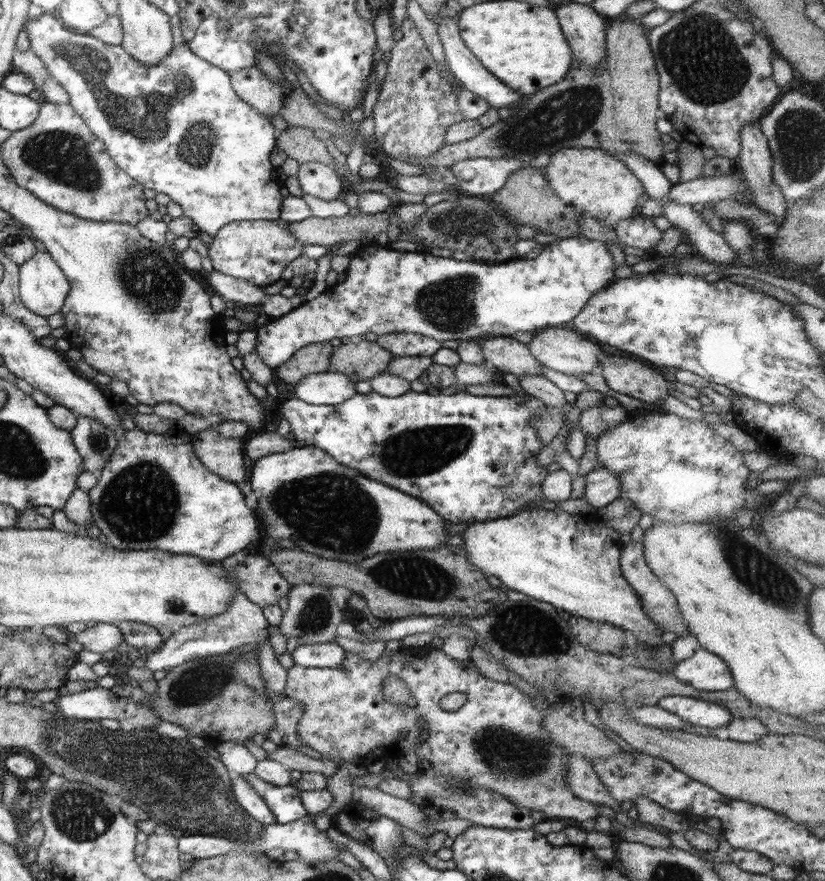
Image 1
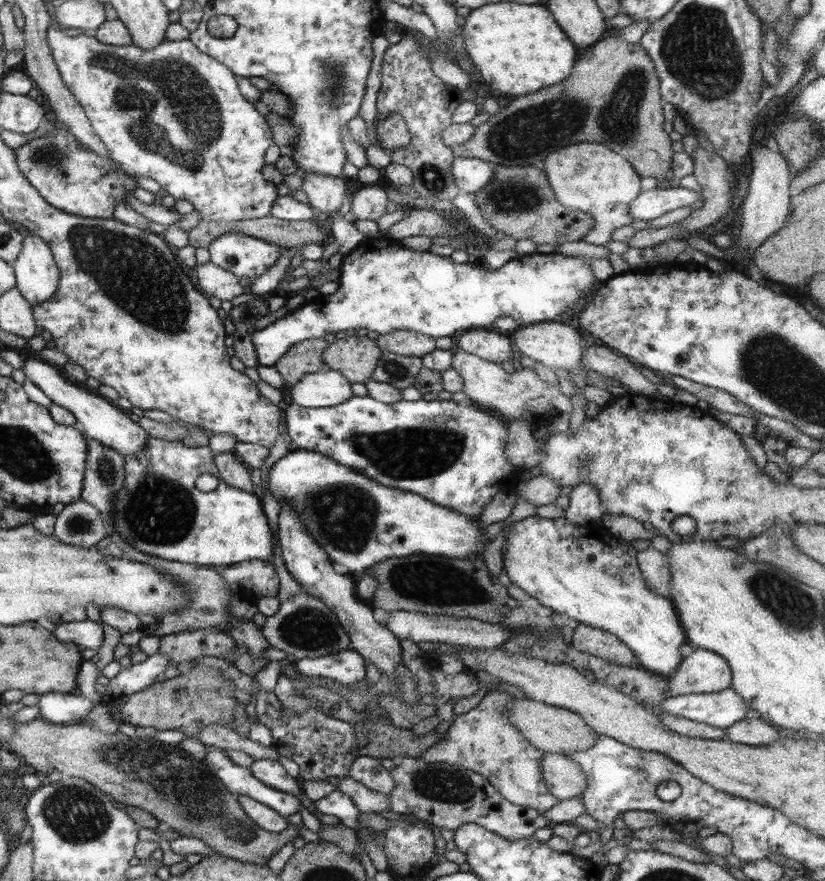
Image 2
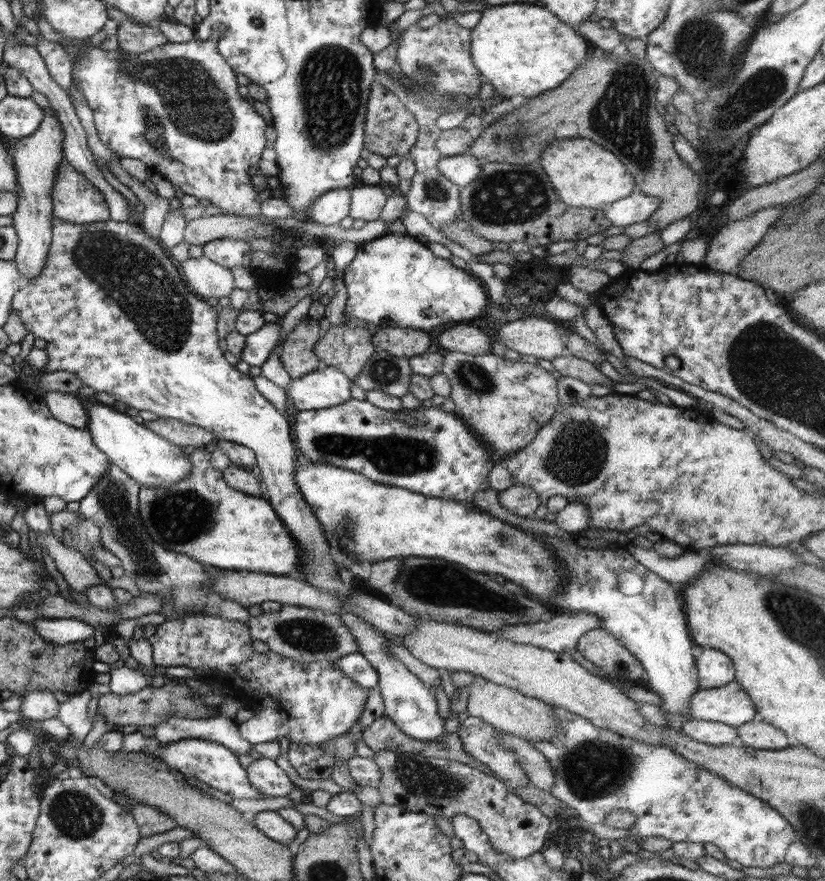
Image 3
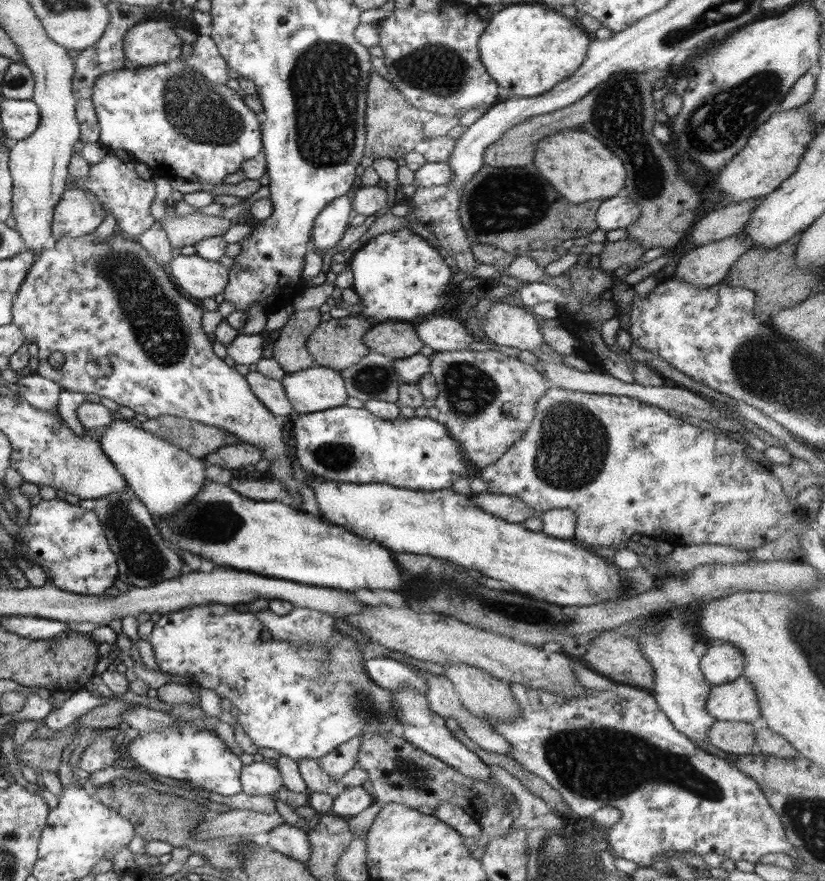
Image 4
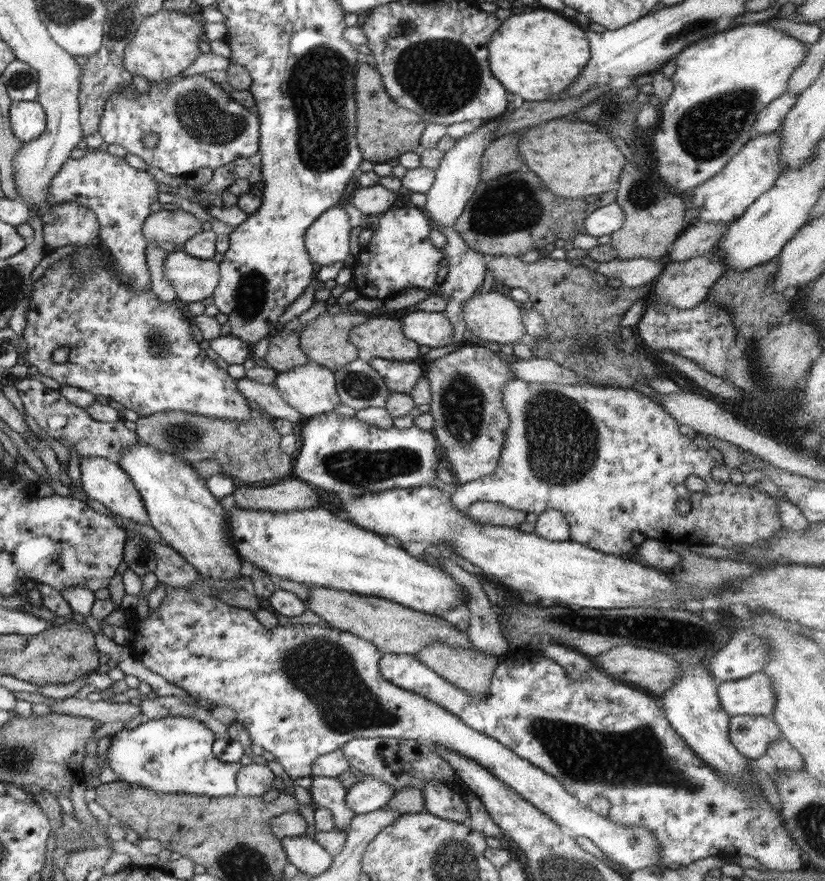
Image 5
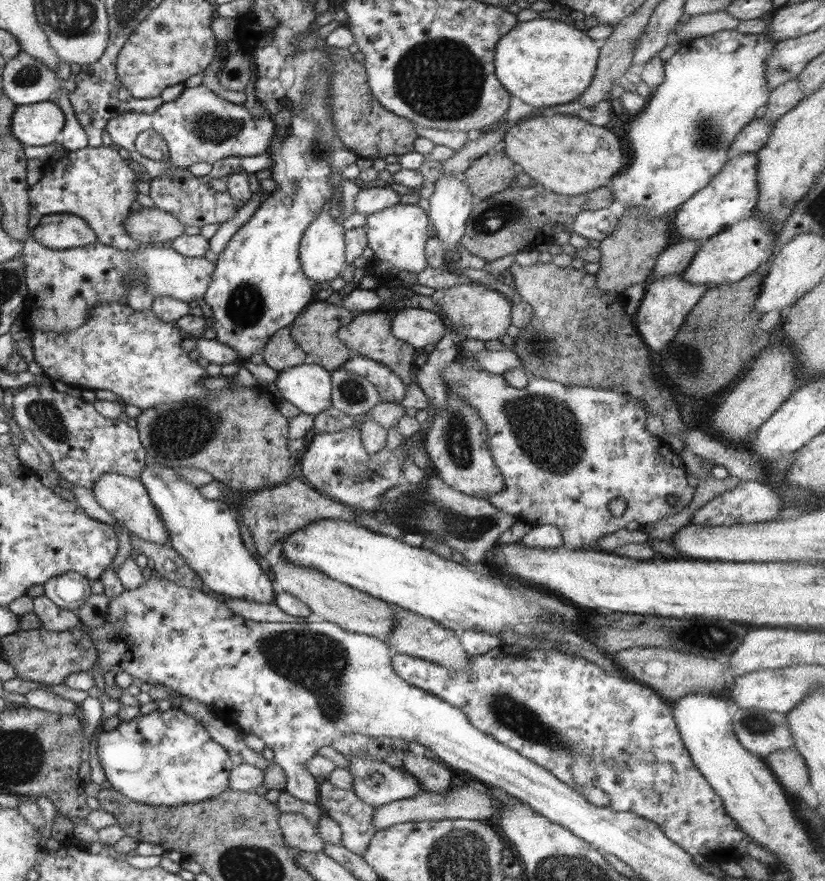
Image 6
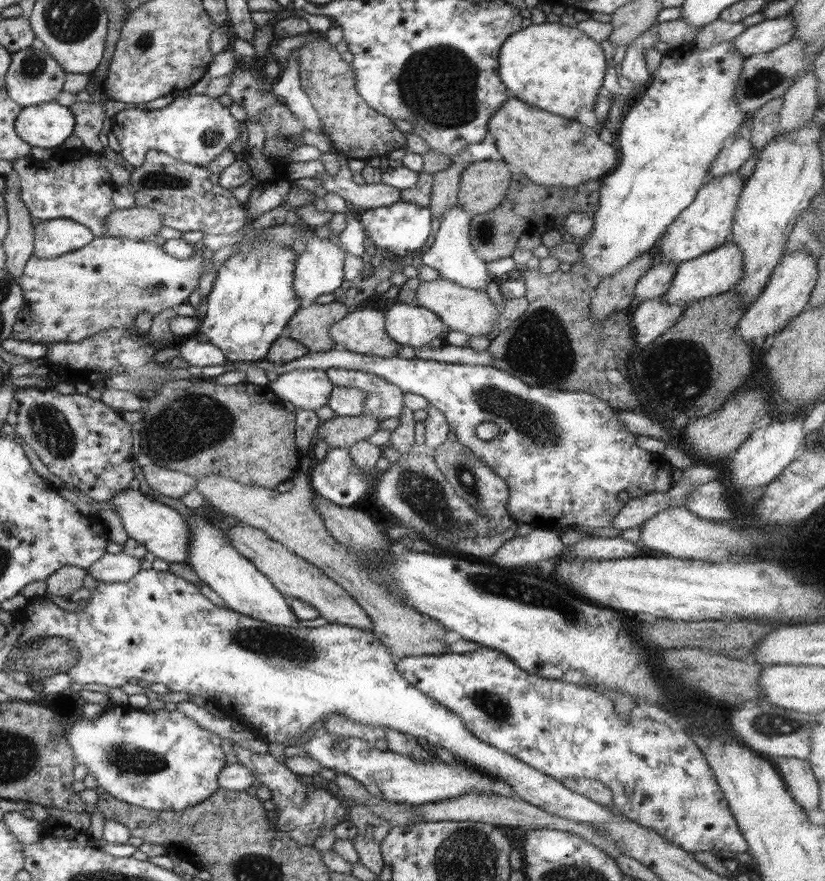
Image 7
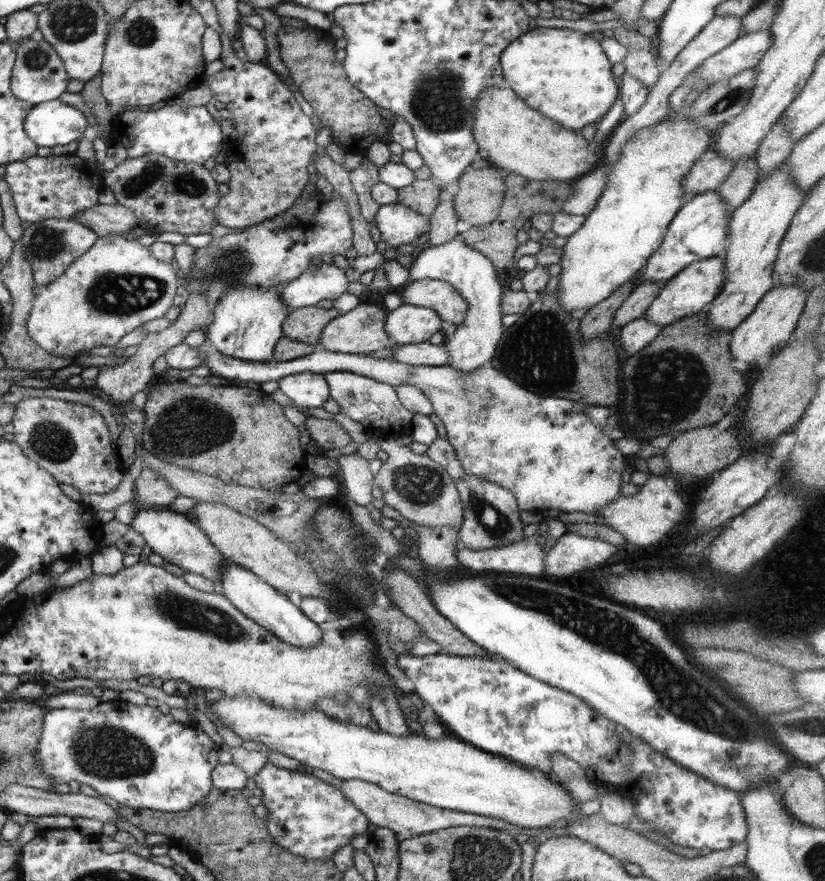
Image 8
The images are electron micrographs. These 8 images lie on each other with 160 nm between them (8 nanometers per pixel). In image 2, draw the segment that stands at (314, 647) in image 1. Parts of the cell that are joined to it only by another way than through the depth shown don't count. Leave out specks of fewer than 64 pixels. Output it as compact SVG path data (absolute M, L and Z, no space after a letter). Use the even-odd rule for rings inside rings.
M353 649L322 657L297 659L294 664L303 676L332 678L343 685L355 683L367 676L365 658Z

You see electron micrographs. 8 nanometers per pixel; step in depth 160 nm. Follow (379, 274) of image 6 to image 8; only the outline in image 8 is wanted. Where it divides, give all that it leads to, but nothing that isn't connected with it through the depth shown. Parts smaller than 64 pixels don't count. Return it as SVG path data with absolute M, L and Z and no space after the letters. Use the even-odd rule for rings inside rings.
M400 203L380 205L375 222L382 241L388 248L418 240L424 233L430 231L431 226L428 217Z

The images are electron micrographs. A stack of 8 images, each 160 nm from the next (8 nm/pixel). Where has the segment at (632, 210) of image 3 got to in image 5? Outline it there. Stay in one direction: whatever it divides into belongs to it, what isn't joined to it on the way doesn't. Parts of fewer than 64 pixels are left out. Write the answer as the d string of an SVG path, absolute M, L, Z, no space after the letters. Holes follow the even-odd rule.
M616 202L597 208L584 219L584 230L587 235L600 238L612 235L624 225L623 208Z

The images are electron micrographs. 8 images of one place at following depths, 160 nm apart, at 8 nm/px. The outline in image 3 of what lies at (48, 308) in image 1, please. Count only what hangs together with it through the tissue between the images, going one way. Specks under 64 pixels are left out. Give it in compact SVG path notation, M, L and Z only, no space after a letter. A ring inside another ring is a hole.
M34 92L30 98L42 108L44 118L34 132L34 135L22 138L14 145L14 149L8 147L12 153L12 162L15 164L16 179L19 182L17 192L17 209L13 216L12 228L16 229L19 236L17 255L13 260L18 264L20 274L26 281L33 280L43 274L43 268L47 264L47 255L51 248L52 221L54 217L54 204L51 190L55 183L56 174L60 172L60 164L64 162L63 145L64 131L60 121L56 119L56 113L50 108L50 103L44 94Z

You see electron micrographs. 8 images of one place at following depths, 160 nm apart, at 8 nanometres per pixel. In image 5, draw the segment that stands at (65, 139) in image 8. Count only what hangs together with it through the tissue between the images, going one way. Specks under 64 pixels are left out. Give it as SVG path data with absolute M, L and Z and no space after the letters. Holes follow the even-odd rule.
M14 101L9 110L14 137L23 144L38 140L47 131L47 113L37 101Z

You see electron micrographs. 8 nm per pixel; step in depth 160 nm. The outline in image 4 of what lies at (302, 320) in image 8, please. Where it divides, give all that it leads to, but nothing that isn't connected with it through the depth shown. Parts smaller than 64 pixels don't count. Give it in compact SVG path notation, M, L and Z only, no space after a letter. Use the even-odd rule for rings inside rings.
M348 316L342 318L331 318L318 325L314 332L308 337L306 346L310 354L315 358L318 365L342 371L350 368L353 364L360 362L368 351L367 344L364 344L363 336L373 327L374 321L364 316Z

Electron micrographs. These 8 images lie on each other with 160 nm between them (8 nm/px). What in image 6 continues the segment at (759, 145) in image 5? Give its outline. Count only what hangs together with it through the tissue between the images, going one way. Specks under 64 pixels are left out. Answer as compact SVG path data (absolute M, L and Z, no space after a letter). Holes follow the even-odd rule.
M740 154L728 160L720 173L717 173L694 196L685 200L672 214L671 230L679 233L680 240L703 242L732 227L740 220L748 219L755 212L760 196L756 167L758 167L756 154Z

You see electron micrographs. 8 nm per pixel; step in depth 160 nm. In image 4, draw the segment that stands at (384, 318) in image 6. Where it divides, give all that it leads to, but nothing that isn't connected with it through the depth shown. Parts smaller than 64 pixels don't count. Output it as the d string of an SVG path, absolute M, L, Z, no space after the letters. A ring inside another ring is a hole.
M400 321L374 323L363 336L363 341L369 349L393 359L414 356L423 346L423 340L420 340L414 324Z

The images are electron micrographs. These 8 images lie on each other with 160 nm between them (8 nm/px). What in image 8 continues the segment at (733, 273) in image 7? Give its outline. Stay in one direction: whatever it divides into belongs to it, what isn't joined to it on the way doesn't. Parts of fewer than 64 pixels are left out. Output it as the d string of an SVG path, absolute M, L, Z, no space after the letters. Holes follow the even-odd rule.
M725 256L702 259L689 264L684 270L677 272L676 276L664 283L658 296L647 308L646 318L665 327L684 317L702 312L723 289L727 280L725 274L727 274Z

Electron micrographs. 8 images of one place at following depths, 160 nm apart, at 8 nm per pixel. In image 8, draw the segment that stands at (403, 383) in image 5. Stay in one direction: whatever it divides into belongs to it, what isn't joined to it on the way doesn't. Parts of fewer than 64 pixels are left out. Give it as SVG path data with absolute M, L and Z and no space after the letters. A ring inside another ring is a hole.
M326 372L323 376L329 384L331 398L340 405L340 414L356 420L369 431L374 428L382 428L382 430L389 430L394 435L410 435L413 427L413 412L404 408L393 386L361 376L359 373Z

